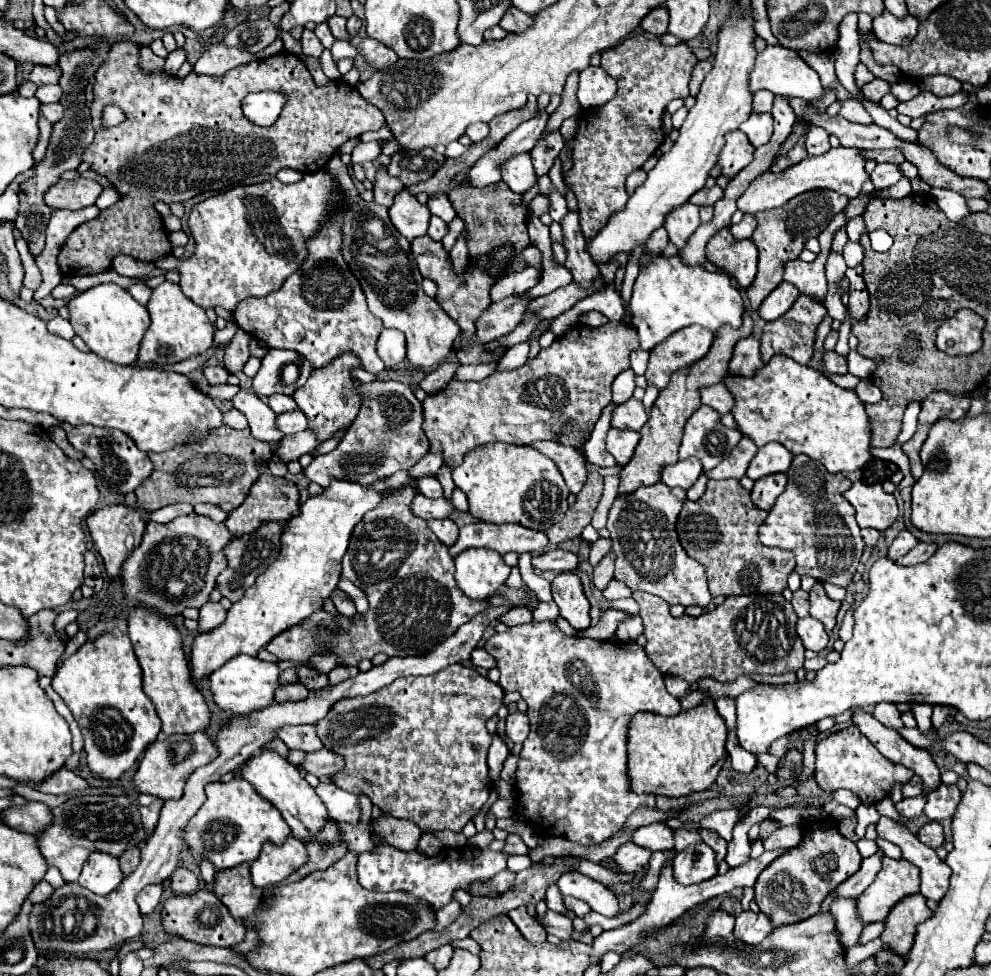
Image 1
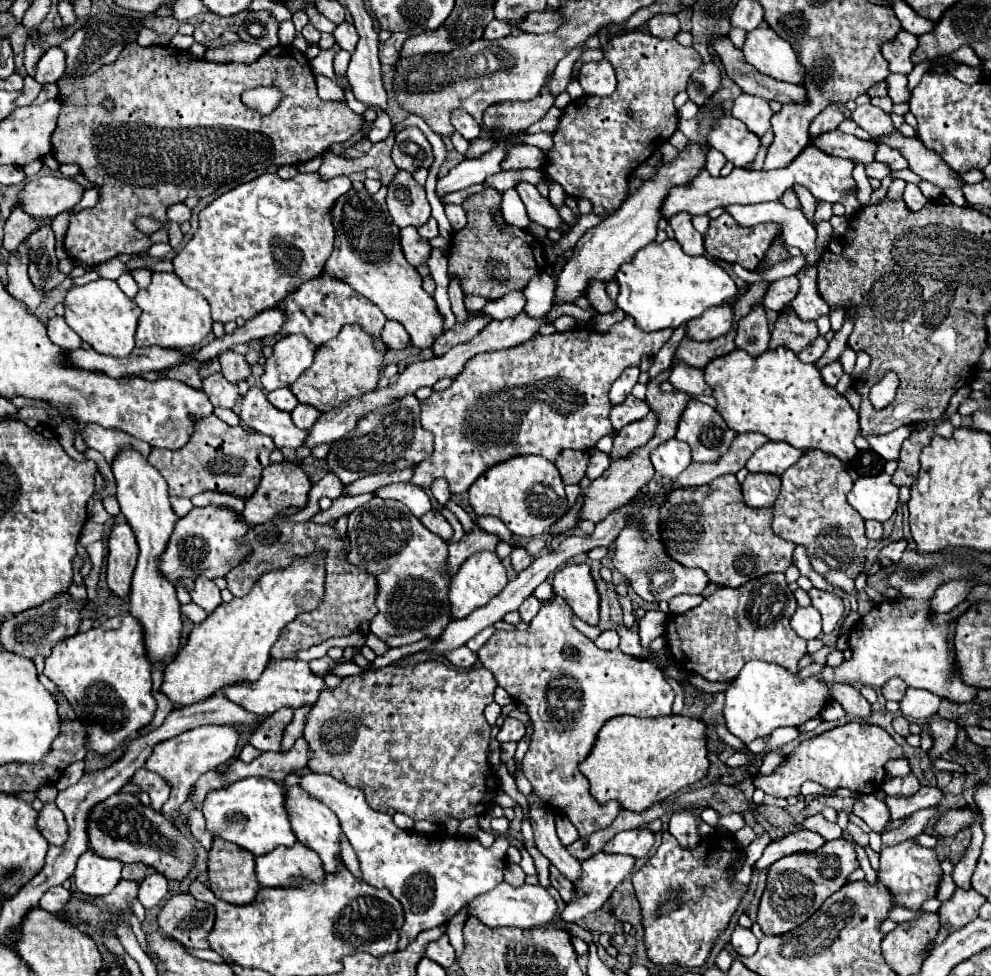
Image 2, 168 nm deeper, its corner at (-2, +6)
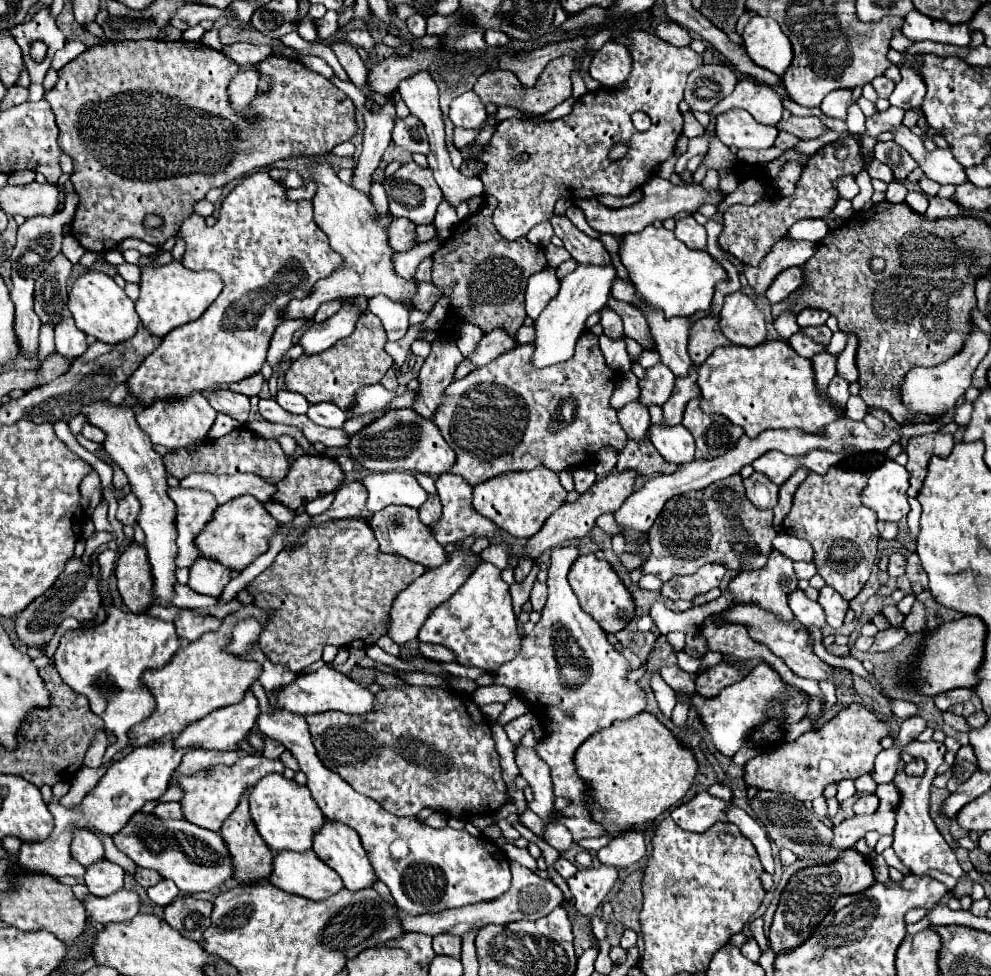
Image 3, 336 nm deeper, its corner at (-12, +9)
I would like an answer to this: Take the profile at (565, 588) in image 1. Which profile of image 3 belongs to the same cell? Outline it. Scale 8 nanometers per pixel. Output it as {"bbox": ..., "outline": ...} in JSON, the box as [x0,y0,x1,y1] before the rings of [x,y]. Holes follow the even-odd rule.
{"bbox":[568,554,634,634],"outline":[[[594,554],[578,556],[570,568],[568,582],[574,588],[574,592],[580,600],[580,606],[602,626],[604,632],[616,634],[634,618],[634,602],[632,602],[628,590],[624,588],[622,580],[616,576],[616,572],[612,570],[612,566],[606,560],[600,560]]]}

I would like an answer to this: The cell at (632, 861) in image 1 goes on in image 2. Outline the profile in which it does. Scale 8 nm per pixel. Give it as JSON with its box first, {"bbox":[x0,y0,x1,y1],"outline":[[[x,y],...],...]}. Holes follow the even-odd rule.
{"bbox":[562,853,634,923],"outline":[[[598,853],[586,861],[582,861],[582,879],[578,879],[578,883],[574,885],[576,889],[576,897],[566,903],[566,909],[562,911],[562,919],[568,921],[568,923],[578,923],[580,919],[584,919],[588,913],[594,913],[598,911],[606,901],[608,897],[612,895],[612,891],[616,889],[616,885],[632,873],[634,869],[634,859],[630,855],[606,855],[606,853]]]}

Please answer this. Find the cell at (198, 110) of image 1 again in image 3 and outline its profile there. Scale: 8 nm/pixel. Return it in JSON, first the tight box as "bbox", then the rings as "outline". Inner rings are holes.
{"bbox":[44,40,358,254],"outline":[[[124,40],[124,42],[108,42],[108,44],[98,44],[88,48],[86,52],[82,52],[76,60],[72,60],[72,64],[66,64],[60,72],[58,72],[58,82],[54,86],[54,90],[50,90],[44,98],[50,102],[54,114],[56,114],[56,124],[60,128],[60,138],[58,144],[62,148],[64,154],[68,154],[74,160],[74,174],[72,174],[72,182],[76,192],[82,198],[82,204],[76,210],[74,222],[72,222],[72,230],[70,234],[90,252],[96,254],[104,254],[114,250],[118,244],[122,244],[126,238],[138,238],[144,240],[148,244],[164,244],[168,238],[178,234],[180,224],[192,214],[192,206],[202,200],[206,196],[208,190],[212,188],[224,188],[228,182],[232,182],[234,178],[240,178],[244,174],[248,174],[254,168],[262,168],[262,166],[270,166],[278,160],[284,158],[298,158],[298,156],[320,156],[326,152],[332,152],[332,148],[336,144],[342,144],[346,140],[350,140],[356,132],[358,132],[358,124],[356,124],[356,108],[352,104],[352,100],[338,90],[328,78],[316,74],[314,70],[306,68],[300,60],[294,58],[282,58],[276,54],[270,54],[266,60],[262,60],[258,66],[258,76],[266,76],[270,78],[270,90],[262,92],[260,96],[256,94],[256,98],[246,106],[244,116],[240,116],[236,112],[236,108],[230,104],[228,100],[228,84],[230,80],[240,72],[240,66],[226,58],[222,52],[212,50],[200,42],[186,42],[186,40],[178,40],[178,42],[162,42],[162,40]],[[146,214],[158,214],[164,218],[164,226],[156,228],[156,230],[148,230],[144,228],[144,216]]]}

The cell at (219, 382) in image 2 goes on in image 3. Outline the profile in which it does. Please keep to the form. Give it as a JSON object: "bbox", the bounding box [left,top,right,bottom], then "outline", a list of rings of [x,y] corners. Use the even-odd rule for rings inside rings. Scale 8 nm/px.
{"bbox":[208,388,250,424],"outline":[[[218,388],[208,392],[208,400],[214,406],[214,410],[218,412],[226,412],[232,418],[236,418],[240,424],[246,424],[248,420],[248,412],[250,412],[250,398],[240,394],[240,392],[232,392],[228,388]]]}

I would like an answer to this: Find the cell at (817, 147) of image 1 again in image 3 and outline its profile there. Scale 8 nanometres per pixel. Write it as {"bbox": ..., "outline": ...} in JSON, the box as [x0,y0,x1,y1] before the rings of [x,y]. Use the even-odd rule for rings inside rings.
{"bbox":[820,92,852,120],"outline":[[[830,92],[824,98],[824,104],[820,104],[820,110],[824,112],[826,118],[846,120],[846,112],[850,104],[852,104],[852,92]]]}

